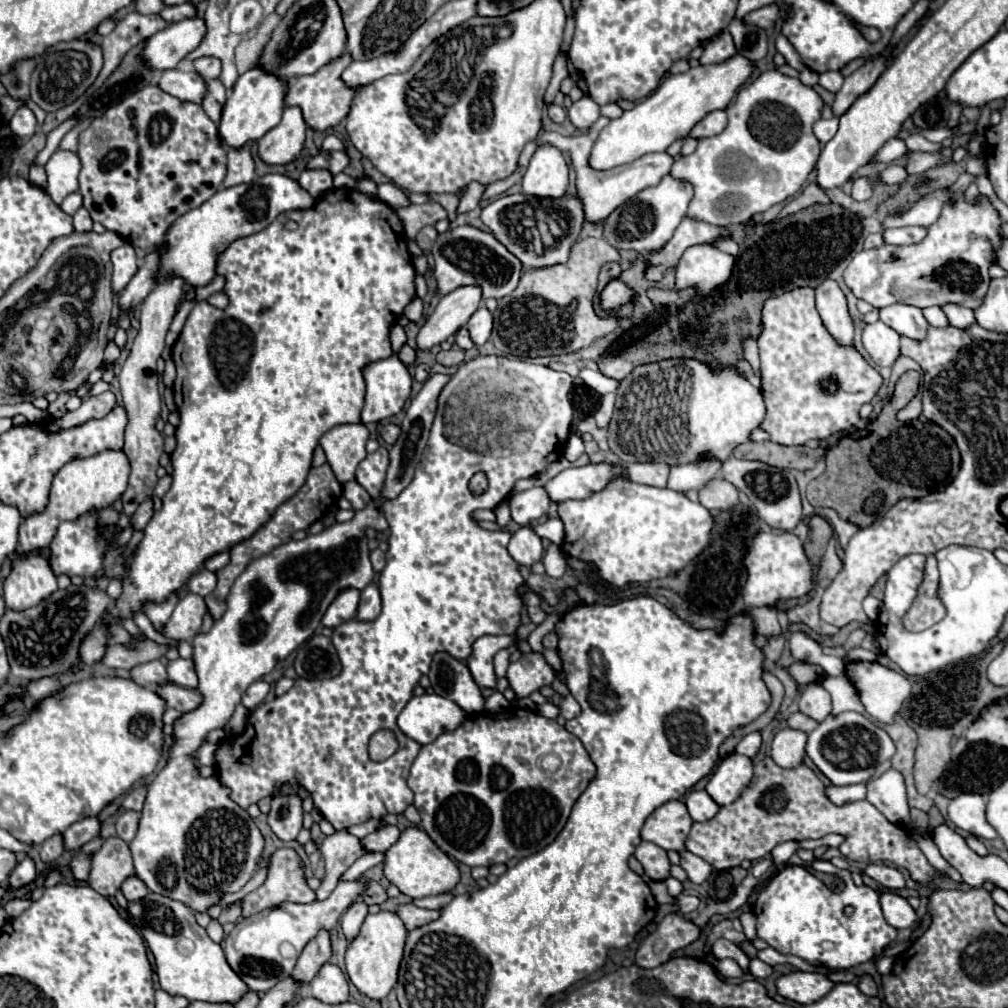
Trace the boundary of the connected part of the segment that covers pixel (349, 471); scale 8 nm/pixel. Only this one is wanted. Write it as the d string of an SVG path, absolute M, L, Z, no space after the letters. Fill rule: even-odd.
M341 424L331 428L321 438L321 448L325 450L327 462L341 484L355 478L359 462L365 460L365 442L369 430L363 424Z

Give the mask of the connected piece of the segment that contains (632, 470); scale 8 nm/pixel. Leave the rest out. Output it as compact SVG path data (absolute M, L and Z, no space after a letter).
M629 464L629 480L645 486L665 488L669 476L669 466L661 464Z

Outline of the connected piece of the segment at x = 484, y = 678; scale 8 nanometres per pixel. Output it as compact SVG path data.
M505 634L505 636L481 636L473 644L473 654L469 656L467 666L479 688L497 686L497 676L493 672L493 656L499 650L517 646L518 642L519 638L515 634Z

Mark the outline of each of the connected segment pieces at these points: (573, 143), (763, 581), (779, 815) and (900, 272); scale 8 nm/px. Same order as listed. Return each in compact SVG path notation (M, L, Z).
M601 116L601 118L589 128L587 134L571 136L571 138L565 138L565 136L561 136L561 134L557 134L557 132L543 132L537 140L531 140L531 142L525 146L525 150L521 152L517 172L515 172L513 176L509 176L507 180L489 184L489 186L485 188L481 200L491 200L491 198L497 198L497 196L503 196L513 184L521 182L521 178L523 178L521 174L523 174L523 170L527 168L529 160L533 158L535 150L537 150L539 146L543 146L543 144L549 144L549 146L555 146L555 148L559 148L561 152L567 152L567 154L571 156L573 168L575 168L575 174L577 174L577 180L575 180L575 184L577 184L577 196L579 196L579 200L581 200L581 204L583 204L585 222L589 222L589 224L593 224L593 226L601 226L601 224L609 218L609 214L611 214L615 208L619 208L625 200L633 198L637 192L641 192L641 190L645 190L645 188L649 188L649 186L655 186L655 184L671 170L671 164L673 164L673 158L671 158L667 152L657 152L657 154L645 154L645 156L637 158L637 160L631 162L631 164L621 164L621 166L615 166L615 168L609 168L609 170L595 170L595 168L591 168L591 166L589 166L589 154L591 154L593 142L595 142L595 138L597 138L597 132L599 132L601 128L605 128L607 124L609 124L609 118L603 118L603 116Z
M759 532L753 536L743 556L747 568L747 584L743 588L743 600L747 608L775 606L777 600L801 598L813 590L813 568L805 554L803 540L793 532Z
M763 758L755 764L755 774L743 794L729 806L721 806L717 816L709 822L695 822L685 848L695 856L709 862L715 870L727 870L739 866L743 860L759 860L771 854L777 844L789 840L823 838L827 834L841 834L845 842L839 846L841 854L853 862L893 862L903 868L919 886L931 886L937 876L945 872L933 868L909 828L889 822L867 800L835 806L825 798L825 786L805 764L797 768L779 768L771 758Z
M979 196L975 202L957 198L943 206L939 220L929 226L927 236L921 242L909 246L885 244L879 248L861 250L843 272L845 284L857 298L869 302L873 308L885 308L889 304L909 304L917 308L957 304L969 310L977 310L983 304L983 298L989 290L989 266L997 264L995 250L1003 244L1001 226L1003 218L999 216L997 208L987 196Z

